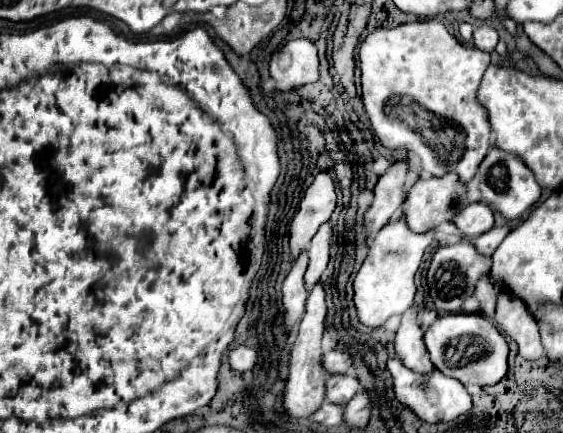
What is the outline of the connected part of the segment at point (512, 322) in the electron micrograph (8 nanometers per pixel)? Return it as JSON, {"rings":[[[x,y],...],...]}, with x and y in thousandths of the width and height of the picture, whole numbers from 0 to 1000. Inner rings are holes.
{"rings":[[[901,672],[886,681],[883,714],[879,714],[879,746],[893,769],[901,769],[918,788],[922,820],[929,829],[964,824],[968,811],[957,783],[954,741],[947,737],[947,727],[936,718],[933,700],[922,686]]]}

